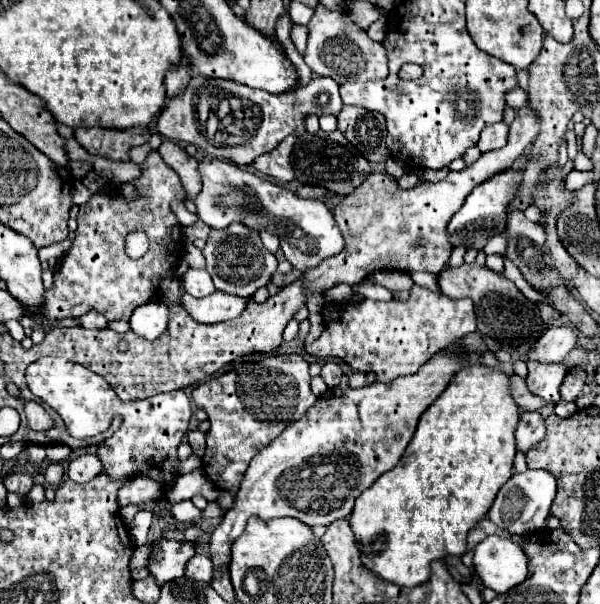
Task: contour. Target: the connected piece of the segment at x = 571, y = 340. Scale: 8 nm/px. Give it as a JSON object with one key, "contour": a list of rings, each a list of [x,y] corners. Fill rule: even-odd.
{"contour":[[[552,326],[528,352],[528,360],[562,362],[578,342],[578,330],[572,326]]]}

